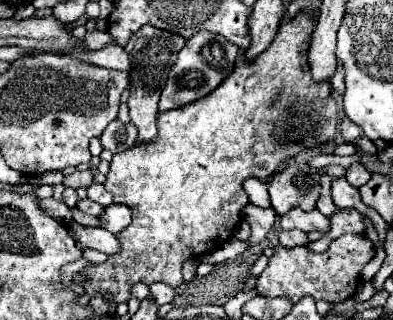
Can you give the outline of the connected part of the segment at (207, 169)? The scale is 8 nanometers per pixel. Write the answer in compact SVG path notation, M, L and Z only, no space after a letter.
M299 16L299 20L287 20L279 26L279 32L275 36L275 40L271 42L271 46L261 52L255 60L247 60L243 56L243 52L239 54L239 60L235 62L235 72L231 72L231 76L227 80L223 80L221 88L217 88L215 92L211 92L211 96L203 96L203 100L197 100L195 104L185 104L183 108L173 108L171 112L161 112L159 118L157 118L157 126L159 126L159 134L157 134L157 140L155 142L141 142L141 144L135 144L127 150L123 150L121 154L113 154L113 160L111 160L111 170L107 174L107 180L105 180L105 188L113 194L113 202L117 204L127 204L133 212L133 220L131 224L117 236L119 242L121 242L121 254L117 256L111 256L107 258L103 264L89 264L83 274L89 276L89 282L85 286L87 294L89 296L95 296L97 290L101 290L101 296L105 292L111 292L115 302L127 302L129 300L129 290L135 282L143 282L143 284L153 284L153 282L165 282L165 284L171 284L171 286L179 286L183 282L183 276L181 276L181 264L189 258L189 254L205 254L205 252L211 252L215 248L219 248L225 240L229 240L229 236L237 230L239 222L243 220L243 208L249 204L247 200L247 194L243 192L243 180L249 180L249 178L257 178L257 180L263 180L263 182L269 182L271 176L279 170L279 166L283 162L287 162L289 158L305 152L305 150L311 150L311 148L317 148L321 144L327 144L329 140L333 140L335 132L337 132L337 124L339 124L339 108L337 108L337 102L333 98L333 86L331 84L315 84L315 80L311 80L311 70L309 70L309 64L307 64L307 48L309 48L309 42L311 42L311 32L313 32L313 24L311 20L307 20L307 16Z

